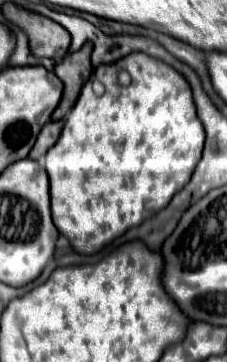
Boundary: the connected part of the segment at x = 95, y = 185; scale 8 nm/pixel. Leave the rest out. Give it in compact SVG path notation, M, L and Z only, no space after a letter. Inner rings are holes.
M131 53L115 63L99 65L95 79L105 85L105 93L101 97L81 95L77 99L57 145L45 155L53 223L79 253L99 251L105 243L121 237L127 229L141 225L147 217L163 209L189 181L205 143L205 129L197 117L187 79L161 59ZM123 69L131 75L129 85L119 85L117 81Z

